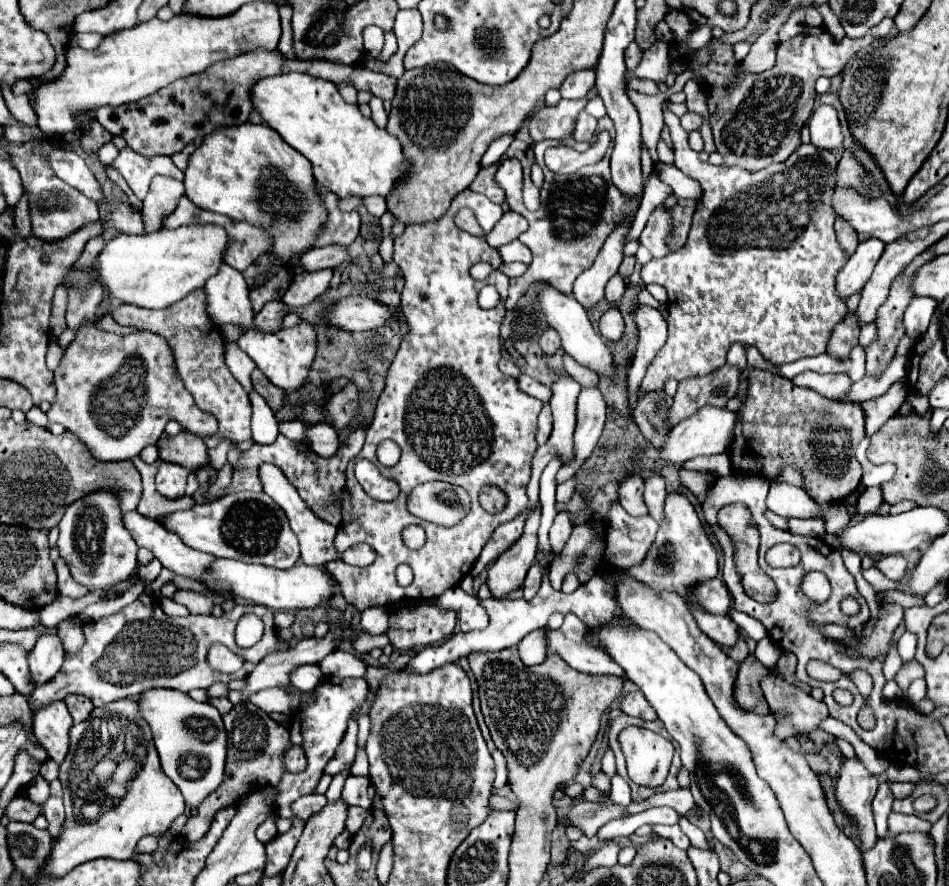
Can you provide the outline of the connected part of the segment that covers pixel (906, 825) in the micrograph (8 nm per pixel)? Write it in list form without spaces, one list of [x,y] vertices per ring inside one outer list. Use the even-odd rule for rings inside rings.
[[[890,816],[888,818],[888,830],[890,836],[902,834],[902,832],[928,832],[932,824],[922,818],[912,818],[912,816]]]

